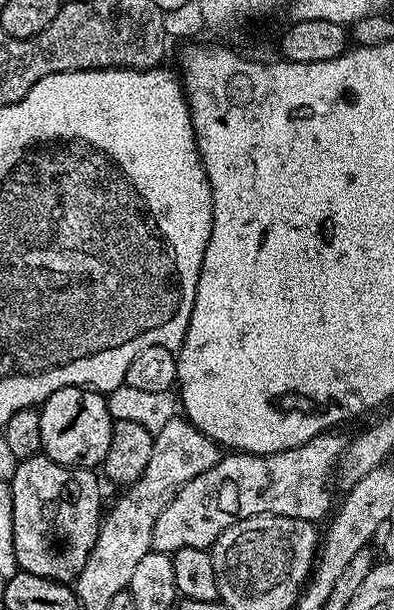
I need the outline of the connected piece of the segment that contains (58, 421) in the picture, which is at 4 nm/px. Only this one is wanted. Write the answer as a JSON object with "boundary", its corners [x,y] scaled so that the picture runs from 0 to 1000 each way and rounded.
{"boundary":[[[178,633],[135,643],[96,667],[104,689],[104,743],[157,764],[201,764],[208,770],[249,766],[277,741],[287,687],[272,654],[249,639]]]}

